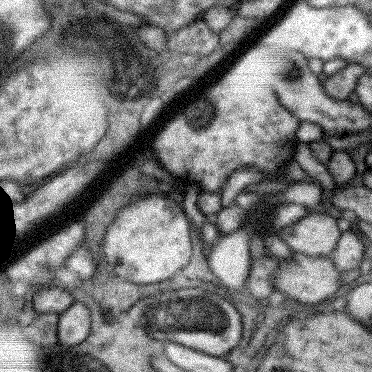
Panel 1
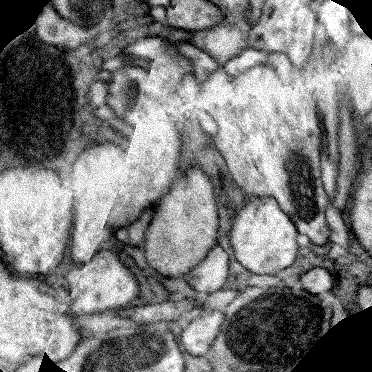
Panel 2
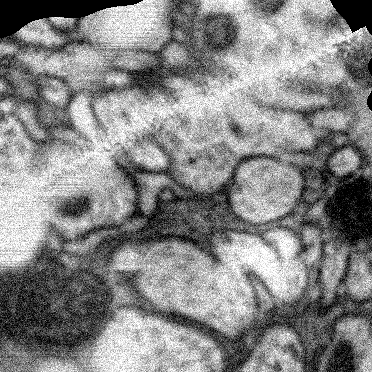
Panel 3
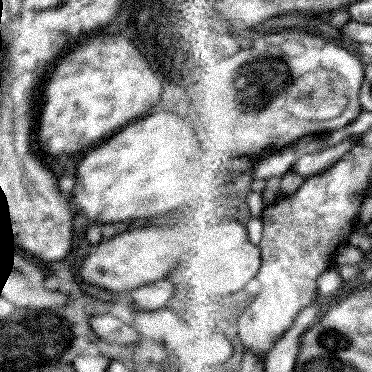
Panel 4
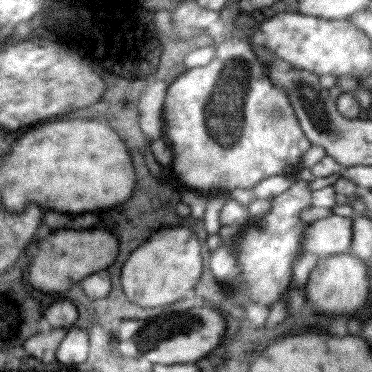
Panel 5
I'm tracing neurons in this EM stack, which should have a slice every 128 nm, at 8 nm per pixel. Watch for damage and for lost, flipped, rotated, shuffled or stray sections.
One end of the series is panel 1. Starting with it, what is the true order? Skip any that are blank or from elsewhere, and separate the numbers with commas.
1, 5, 4, 3, 2

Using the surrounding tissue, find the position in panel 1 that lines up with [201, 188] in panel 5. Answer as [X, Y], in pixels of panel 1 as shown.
[179, 169]

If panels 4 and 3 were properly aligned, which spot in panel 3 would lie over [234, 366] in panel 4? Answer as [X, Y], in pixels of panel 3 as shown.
[364, 142]

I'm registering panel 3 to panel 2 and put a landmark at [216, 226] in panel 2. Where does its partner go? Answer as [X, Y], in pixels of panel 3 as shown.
[238, 230]

